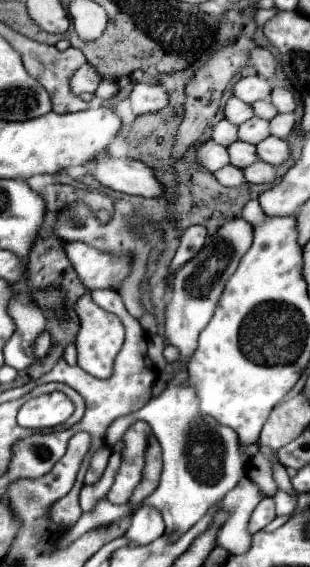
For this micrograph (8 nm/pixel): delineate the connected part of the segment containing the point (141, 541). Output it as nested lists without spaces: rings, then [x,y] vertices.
[[[140,508],[132,516],[132,526],[126,530],[126,538],[136,546],[146,546],[164,534],[164,520],[154,508]]]

